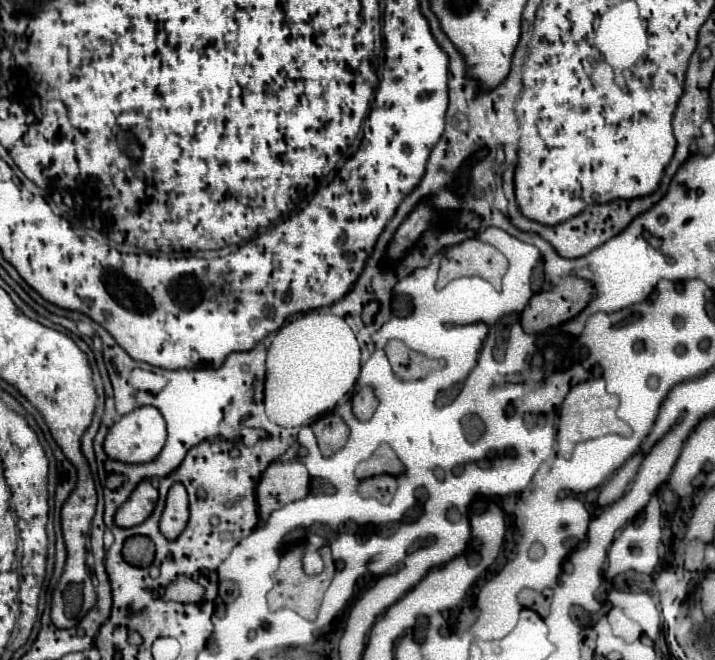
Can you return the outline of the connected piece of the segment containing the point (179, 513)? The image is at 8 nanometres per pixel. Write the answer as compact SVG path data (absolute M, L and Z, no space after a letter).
M178 482L168 490L166 508L160 518L160 532L168 540L176 540L186 528L186 522L188 522L188 494L184 484Z

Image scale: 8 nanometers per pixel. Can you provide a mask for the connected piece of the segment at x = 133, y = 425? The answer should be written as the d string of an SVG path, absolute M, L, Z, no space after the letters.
M140 406L116 420L112 428L108 430L108 436L104 440L104 450L112 460L120 460L126 464L144 464L152 462L166 442L166 424L158 408L154 406Z

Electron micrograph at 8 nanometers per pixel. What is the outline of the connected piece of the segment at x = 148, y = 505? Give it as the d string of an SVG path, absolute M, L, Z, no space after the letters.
M142 480L142 484L138 484L138 488L130 494L130 498L118 508L114 518L116 526L130 528L142 524L154 510L156 500L158 500L158 490L150 484L150 480Z

